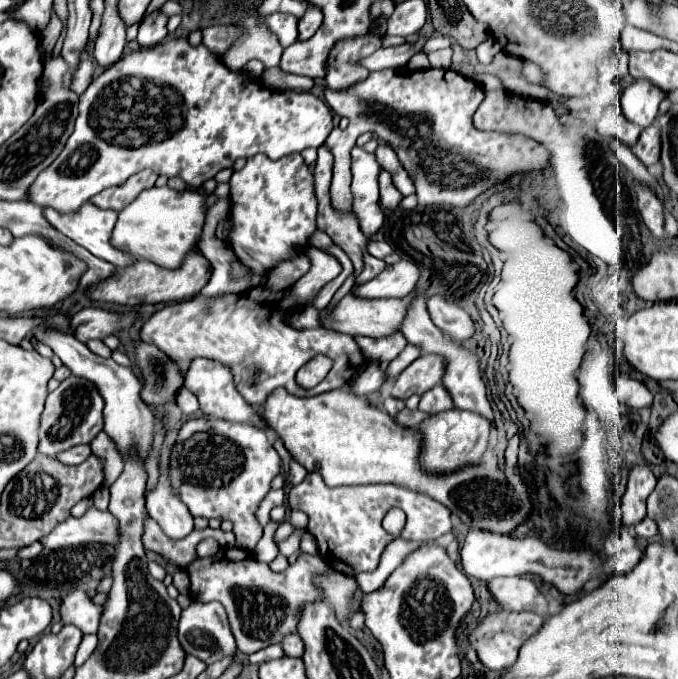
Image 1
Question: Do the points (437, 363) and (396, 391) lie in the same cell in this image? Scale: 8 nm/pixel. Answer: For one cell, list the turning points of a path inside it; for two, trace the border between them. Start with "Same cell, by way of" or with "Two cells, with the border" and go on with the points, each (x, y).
Same cell, by way of (425, 378), (403, 388)

